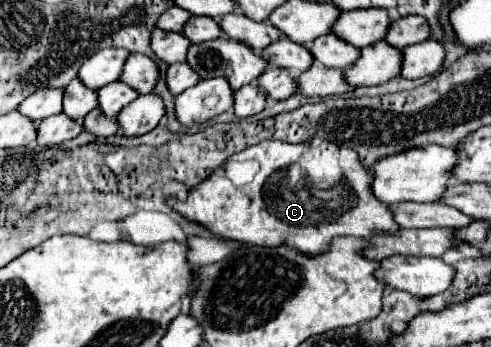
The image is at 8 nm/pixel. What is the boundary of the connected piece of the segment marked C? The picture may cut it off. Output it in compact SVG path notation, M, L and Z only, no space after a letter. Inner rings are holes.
M312 138L304 144L288 144L282 140L264 140L256 146L250 146L236 154L238 160L256 160L260 164L260 172L246 186L234 186L222 168L218 168L208 180L198 184L186 202L170 200L170 206L184 214L190 220L200 222L210 228L214 234L240 240L252 246L290 246L304 254L324 254L330 248L332 238L336 236L358 236L370 238L372 234L398 234L400 226L396 224L392 210L388 204L380 202L372 194L372 172L360 164L358 154L350 148L336 146L332 142ZM320 184L328 184L324 190Z

